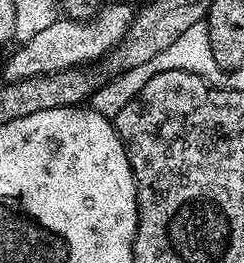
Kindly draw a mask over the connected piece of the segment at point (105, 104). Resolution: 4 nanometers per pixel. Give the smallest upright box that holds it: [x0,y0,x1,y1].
[89,23,225,118]

